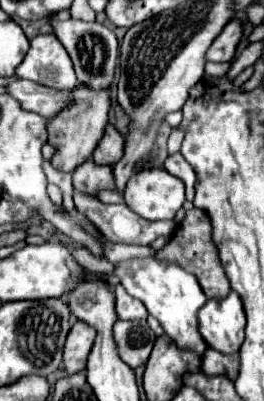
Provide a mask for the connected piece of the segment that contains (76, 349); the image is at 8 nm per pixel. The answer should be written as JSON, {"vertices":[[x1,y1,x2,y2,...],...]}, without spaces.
{"vertices":[[75,322,69,330,65,348,63,348,63,364,67,374,75,374,85,370,87,366,87,356,91,352,93,340,95,340,95,328,87,326,85,322]]}

